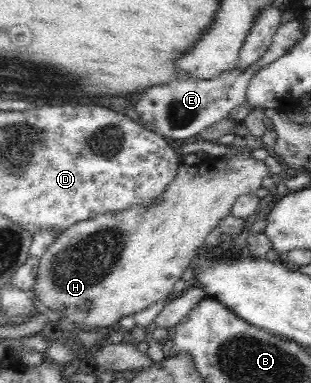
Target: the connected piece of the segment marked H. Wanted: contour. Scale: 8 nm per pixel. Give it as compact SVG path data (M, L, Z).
M240 148L240 151L242 151L242 153L236 158L225 162L211 158L200 163L182 162L176 179L165 189L163 200L159 204L154 204L147 208L142 208L142 206L139 208L138 206L131 207L127 210L117 212L114 216L102 214L96 216L94 219L75 223L72 227L66 229L66 231L60 232L56 236L56 239L52 241L52 245L47 247L44 253L38 257L39 265L38 270L36 270L36 279L32 289L35 303L38 303L40 309L51 309L52 311L59 313L60 317L70 319L70 321L76 325L88 327L97 331L97 329L102 327L113 329L120 318L126 317L126 315L134 315L135 313L146 309L149 305L160 301L160 299L169 300L172 297L172 288L174 284L180 279L184 270L191 265L193 257L196 255L196 249L204 246L204 238L212 231L212 229L214 229L214 227L218 226L220 219L226 217L226 215L230 215L230 207L232 207L234 199L236 199L238 195L252 194L252 191L256 191L256 189L260 187L260 183L262 183L264 177L270 174L262 160L254 160L254 158L250 156L251 151L248 150L248 148Z

